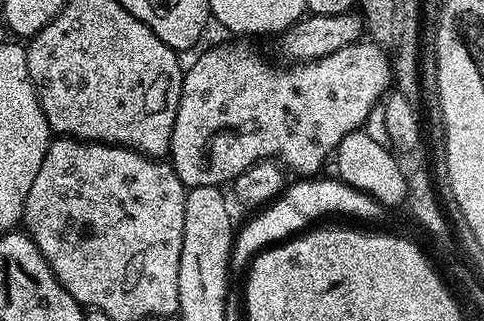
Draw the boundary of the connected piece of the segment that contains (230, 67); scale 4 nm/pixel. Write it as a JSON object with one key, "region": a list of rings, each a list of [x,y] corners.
{"region":[[[235,40],[232,46],[215,46],[207,50],[192,66],[186,67],[183,75],[183,87],[181,88],[181,104],[177,108],[177,120],[173,124],[173,136],[171,137],[171,153],[169,161],[175,170],[175,174],[182,180],[184,186],[218,186],[223,182],[234,183],[235,177],[245,168],[257,164],[261,160],[270,158],[282,164],[292,175],[315,176],[320,173],[323,165],[328,165],[329,159],[338,150],[341,140],[349,136],[354,130],[362,130],[372,117],[371,114],[380,105],[381,99],[392,89],[392,68],[388,51],[384,50],[378,43],[372,40],[360,40],[349,44],[345,48],[337,48],[337,52],[329,52],[329,56],[321,56],[316,62],[301,62],[298,64],[287,64],[283,66],[270,66],[261,55],[247,46],[242,46],[242,41]]]}

